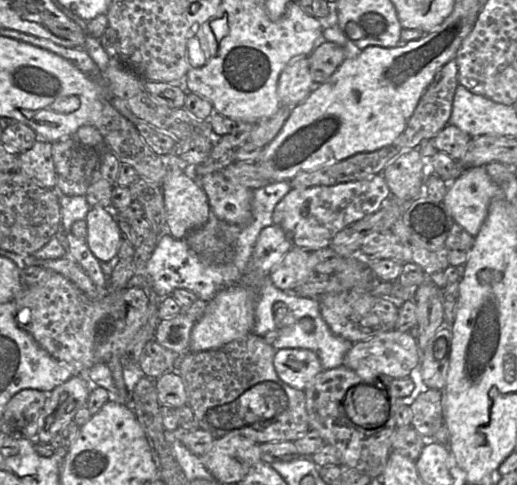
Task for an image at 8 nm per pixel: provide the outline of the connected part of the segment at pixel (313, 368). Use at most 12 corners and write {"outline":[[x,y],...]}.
{"outline":[[276,350],[284,383],[303,391],[323,371],[317,354]]}

